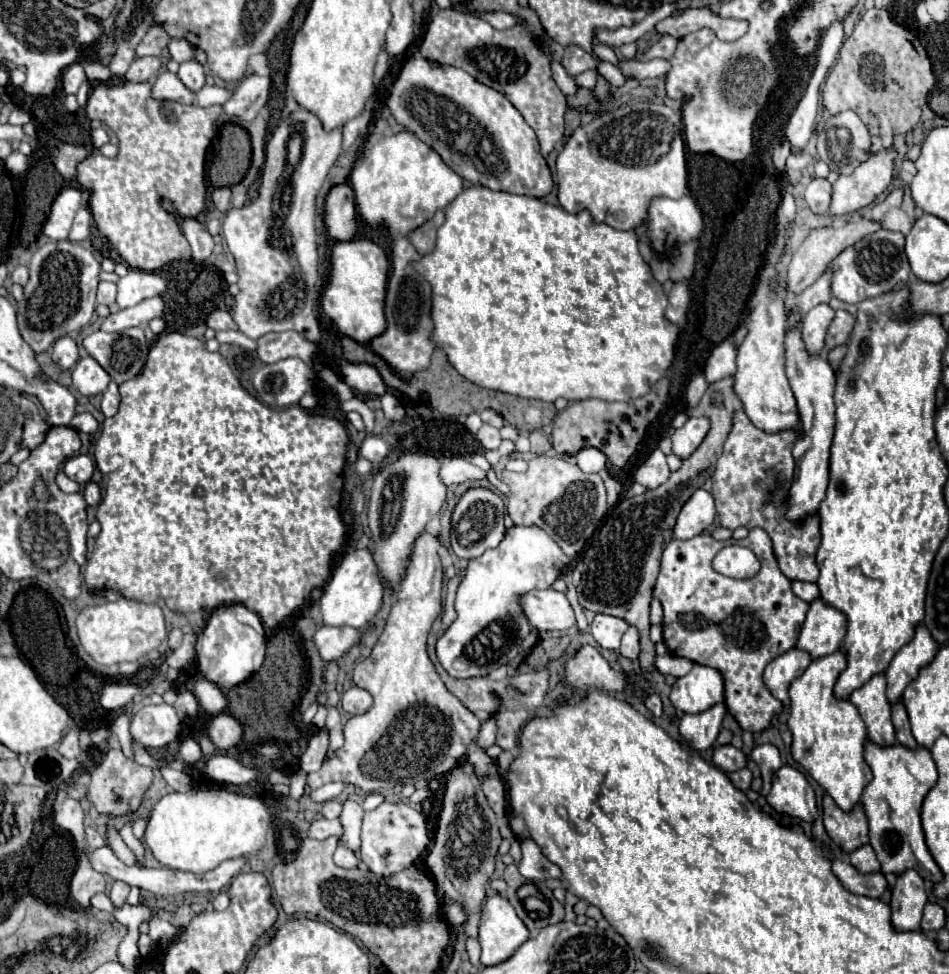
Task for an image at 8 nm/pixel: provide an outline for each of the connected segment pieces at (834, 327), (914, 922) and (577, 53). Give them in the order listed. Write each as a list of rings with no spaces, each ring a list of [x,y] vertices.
[[[836,311],[836,317],[830,323],[828,333],[826,333],[824,353],[828,355],[828,351],[832,351],[832,347],[844,345],[848,335],[850,335],[850,331],[852,331],[852,327],[854,327],[854,317],[848,311]]]
[[[914,869],[900,873],[892,889],[892,901],[890,901],[894,927],[898,931],[920,931],[926,901],[928,897],[924,889],[924,879]]]
[[[572,45],[572,47],[566,47],[566,53],[564,53],[564,69],[568,71],[570,77],[576,77],[586,69],[596,69],[596,61],[590,53]]]

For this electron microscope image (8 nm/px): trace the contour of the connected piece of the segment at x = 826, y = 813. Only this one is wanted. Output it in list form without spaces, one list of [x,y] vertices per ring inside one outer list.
[[[824,793],[822,817],[828,835],[842,847],[842,851],[852,853],[868,843],[868,819],[862,803],[856,803],[852,811],[842,811],[834,799]]]

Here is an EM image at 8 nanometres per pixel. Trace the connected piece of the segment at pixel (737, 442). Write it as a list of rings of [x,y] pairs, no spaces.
[[[734,411],[732,431],[724,443],[724,453],[718,459],[716,471],[712,475],[712,495],[722,527],[762,527],[774,543],[774,553],[782,573],[790,581],[814,583],[820,573],[814,559],[820,545],[820,515],[812,513],[802,521],[790,521],[786,517],[788,495],[794,479],[794,441],[794,429],[766,433],[756,429],[744,415],[744,411]]]

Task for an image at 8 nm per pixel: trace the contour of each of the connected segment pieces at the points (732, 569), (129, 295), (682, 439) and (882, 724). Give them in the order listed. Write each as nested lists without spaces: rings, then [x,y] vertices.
[[[731,545],[720,550],[713,559],[712,566],[718,573],[732,579],[750,579],[760,571],[760,561],[748,547]]]
[[[130,269],[128,275],[120,277],[118,281],[118,297],[116,303],[120,309],[134,307],[142,299],[156,297],[164,293],[166,289],[166,279],[156,275],[156,273],[146,273],[140,269]]]
[[[690,417],[686,421],[686,425],[676,429],[676,433],[672,435],[672,443],[674,443],[672,451],[680,459],[686,459],[702,443],[702,439],[708,433],[708,427],[710,427],[710,419],[708,417]]]
[[[876,673],[850,695],[868,729],[868,739],[880,745],[894,745],[894,727],[890,719],[890,701],[886,699],[886,677]]]

